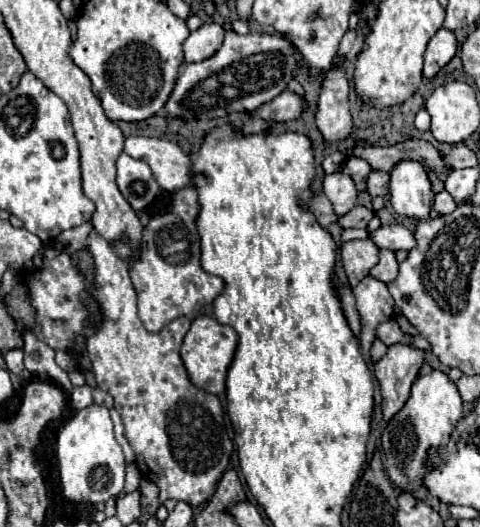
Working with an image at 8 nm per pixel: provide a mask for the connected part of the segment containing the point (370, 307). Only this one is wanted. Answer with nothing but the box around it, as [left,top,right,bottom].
[354,279,392,349]

